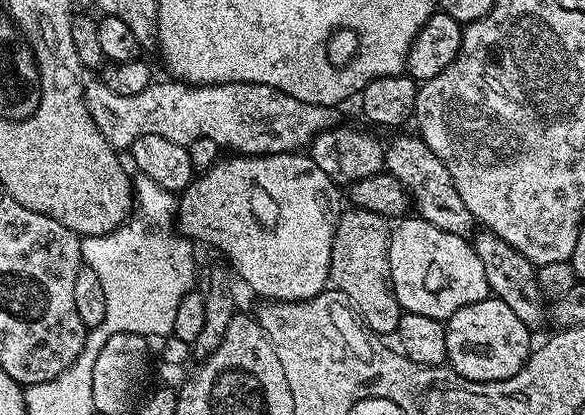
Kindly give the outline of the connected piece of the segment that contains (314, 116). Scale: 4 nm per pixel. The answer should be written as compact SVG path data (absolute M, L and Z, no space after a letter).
M99 79L85 84L84 102L98 131L102 131L113 149L128 151L134 139L142 135L162 135L162 139L185 147L199 137L214 139L221 150L236 155L295 153L311 146L318 134L342 121L339 108L302 103L302 99L294 99L294 95L286 95L269 85L243 81L195 86L167 80L157 80L148 85L146 91L138 91L138 95L117 95Z

